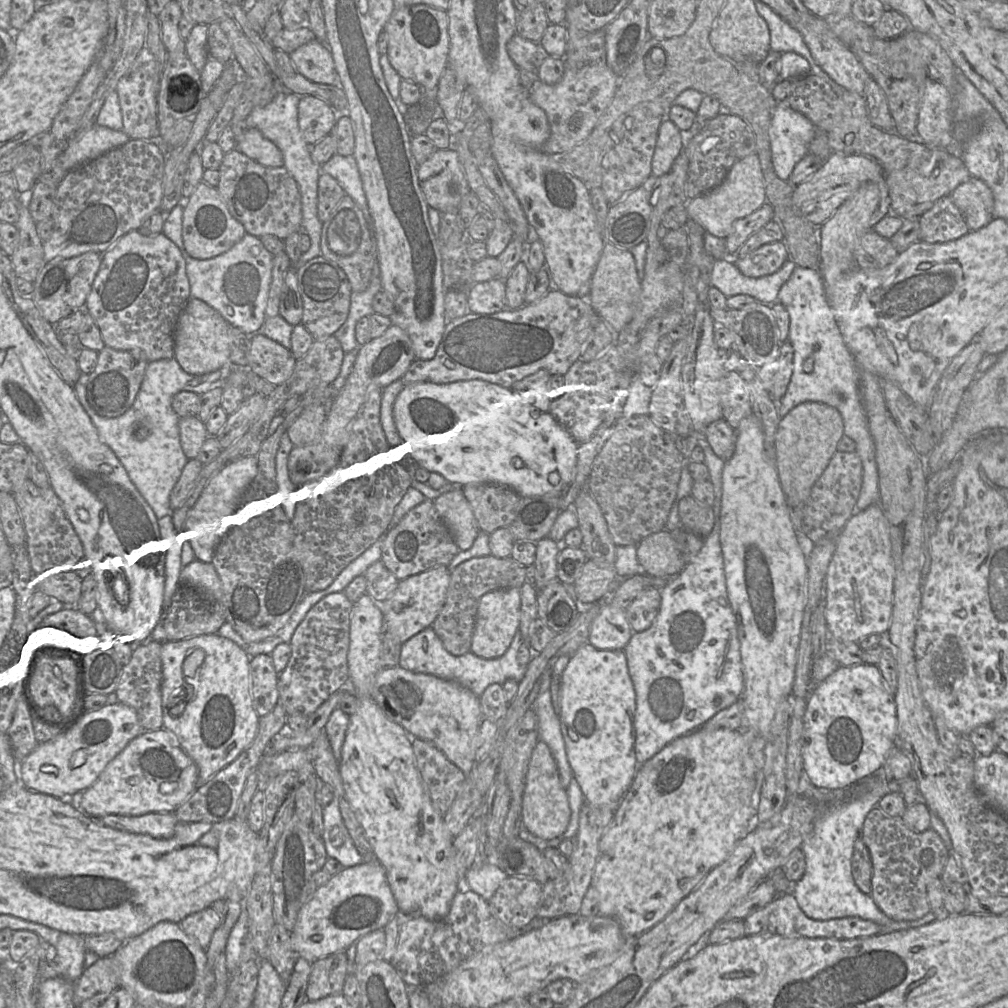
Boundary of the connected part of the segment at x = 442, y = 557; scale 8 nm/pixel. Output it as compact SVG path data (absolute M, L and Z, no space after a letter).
M425 499L388 532L381 561L399 580L403 580L436 566L448 566L460 551L454 537L439 516L434 501Z

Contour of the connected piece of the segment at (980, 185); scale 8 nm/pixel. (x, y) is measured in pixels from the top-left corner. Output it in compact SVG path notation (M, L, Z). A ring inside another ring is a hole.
M973 176L951 193L970 231L986 227L993 219L994 196L987 184Z

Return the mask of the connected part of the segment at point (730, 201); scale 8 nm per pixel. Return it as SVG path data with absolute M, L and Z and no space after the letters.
M754 153L738 160L720 185L704 195L689 200L685 208L690 220L699 224L706 233L726 240L738 222L766 202L764 178L759 158Z

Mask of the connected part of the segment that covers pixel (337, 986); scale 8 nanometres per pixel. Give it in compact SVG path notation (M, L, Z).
M338 951L312 963L306 989L306 999L316 1001L321 998L342 993L349 962L344 951Z

